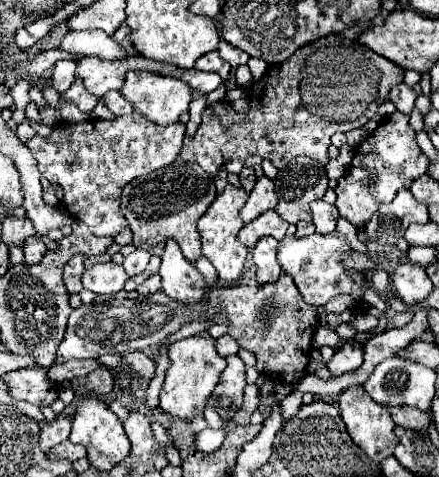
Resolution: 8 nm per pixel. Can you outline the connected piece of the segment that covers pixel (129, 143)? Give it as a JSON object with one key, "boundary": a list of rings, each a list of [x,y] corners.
{"boundary":[[[136,112],[112,120],[86,120],[80,124],[60,122],[48,138],[32,136],[28,148],[38,162],[40,174],[64,188],[64,206],[84,222],[96,236],[116,236],[126,230],[128,222],[120,210],[122,188],[138,176],[150,174],[174,162],[182,148],[184,126],[154,126]]]}

